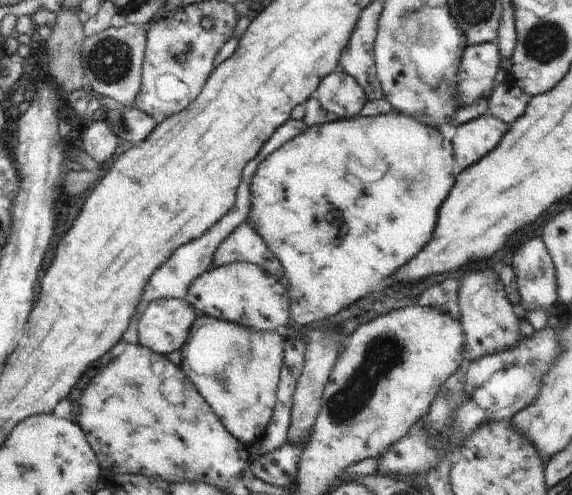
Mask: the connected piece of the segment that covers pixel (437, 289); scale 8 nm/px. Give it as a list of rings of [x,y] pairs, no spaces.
[[[447,278],[441,284],[433,284],[419,296],[419,306],[437,308],[443,314],[449,314],[453,320],[459,321],[459,283],[453,278]]]

